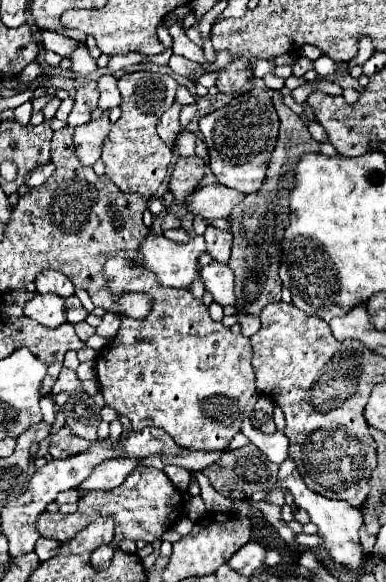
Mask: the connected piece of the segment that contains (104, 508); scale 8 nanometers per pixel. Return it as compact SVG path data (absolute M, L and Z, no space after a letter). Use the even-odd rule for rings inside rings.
M139 466L135 468L121 486L113 490L93 490L85 492L79 498L79 510L75 514L63 516L59 512L43 512L37 516L37 530L43 538L53 538L59 542L65 542L73 538L79 530L83 530L91 520L99 516L113 516L115 518L115 542L121 540L143 540L151 544L155 538L161 538L165 530L169 530L171 524L175 524L183 516L183 498L177 492L177 488L169 482L163 470Z

